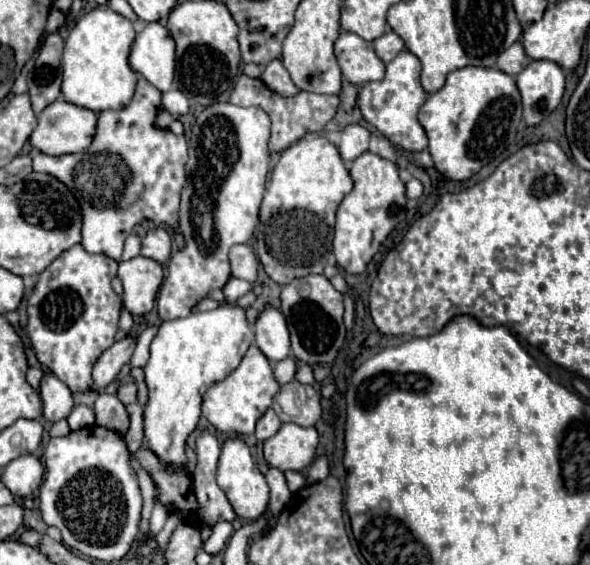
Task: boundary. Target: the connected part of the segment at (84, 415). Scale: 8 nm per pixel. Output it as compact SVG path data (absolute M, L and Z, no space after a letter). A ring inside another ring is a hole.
M79 405L79 407L73 409L73 413L67 417L67 423L69 423L71 431L83 429L83 427L87 427L87 425L93 425L93 423L95 423L93 409L87 409L85 405Z

